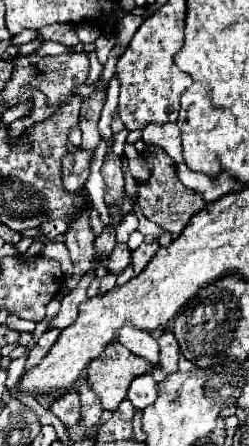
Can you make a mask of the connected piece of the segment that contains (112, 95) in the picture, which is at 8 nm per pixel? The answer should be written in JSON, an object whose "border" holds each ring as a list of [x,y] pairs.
{"border":[[[112,76],[112,82],[108,84],[108,92],[106,92],[106,102],[102,108],[102,116],[98,122],[98,130],[102,138],[112,138],[112,130],[110,124],[114,120],[114,112],[116,112],[116,104],[118,104],[118,78]]]}

